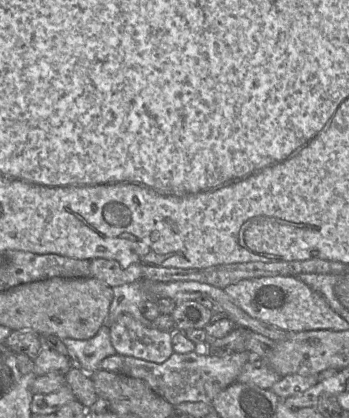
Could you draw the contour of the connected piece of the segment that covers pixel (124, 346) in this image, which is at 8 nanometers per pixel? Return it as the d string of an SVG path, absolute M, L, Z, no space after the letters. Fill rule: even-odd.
M129 314L119 316L109 327L109 334L112 346L120 355L163 363L174 352L172 334L147 328Z

